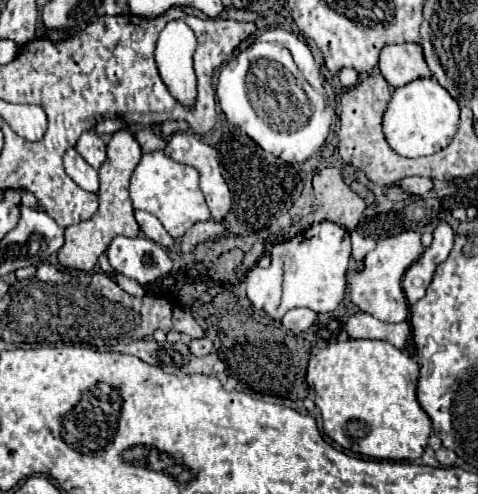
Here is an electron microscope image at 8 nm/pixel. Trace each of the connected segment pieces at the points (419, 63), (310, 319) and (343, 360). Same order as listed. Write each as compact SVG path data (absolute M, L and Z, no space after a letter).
M419 44L385 46L379 56L379 70L393 88L405 86L417 78L433 78Z
M293 308L283 316L283 326L287 330L291 330L293 334L301 334L305 330L309 330L315 322L315 312L307 310L307 308Z
M345 340L331 344L309 360L307 384L315 394L313 402L323 416L323 432L341 448L377 460L417 460L427 448L433 432L431 418L417 400L419 364L385 340Z

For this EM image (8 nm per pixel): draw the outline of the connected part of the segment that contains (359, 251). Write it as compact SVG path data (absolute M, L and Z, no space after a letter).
M357 230L351 232L351 242L353 242L353 258L355 260L363 260L367 252L371 252L375 248L375 240L371 238L365 238L363 234L359 234Z

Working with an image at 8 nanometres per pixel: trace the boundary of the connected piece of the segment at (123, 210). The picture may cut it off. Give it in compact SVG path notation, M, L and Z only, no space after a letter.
M115 132L111 142L107 144L107 160L99 168L99 178L101 178L101 190L99 190L99 210L91 220L85 220L77 226L69 226L65 230L65 246L59 252L59 262L67 268L77 268L77 270L87 270L91 272L93 266L97 264L97 258L109 248L111 240L119 234L135 238L139 234L139 226L133 216L133 206L129 200L129 178L133 170L137 168L143 152L137 142L137 138L131 132Z

